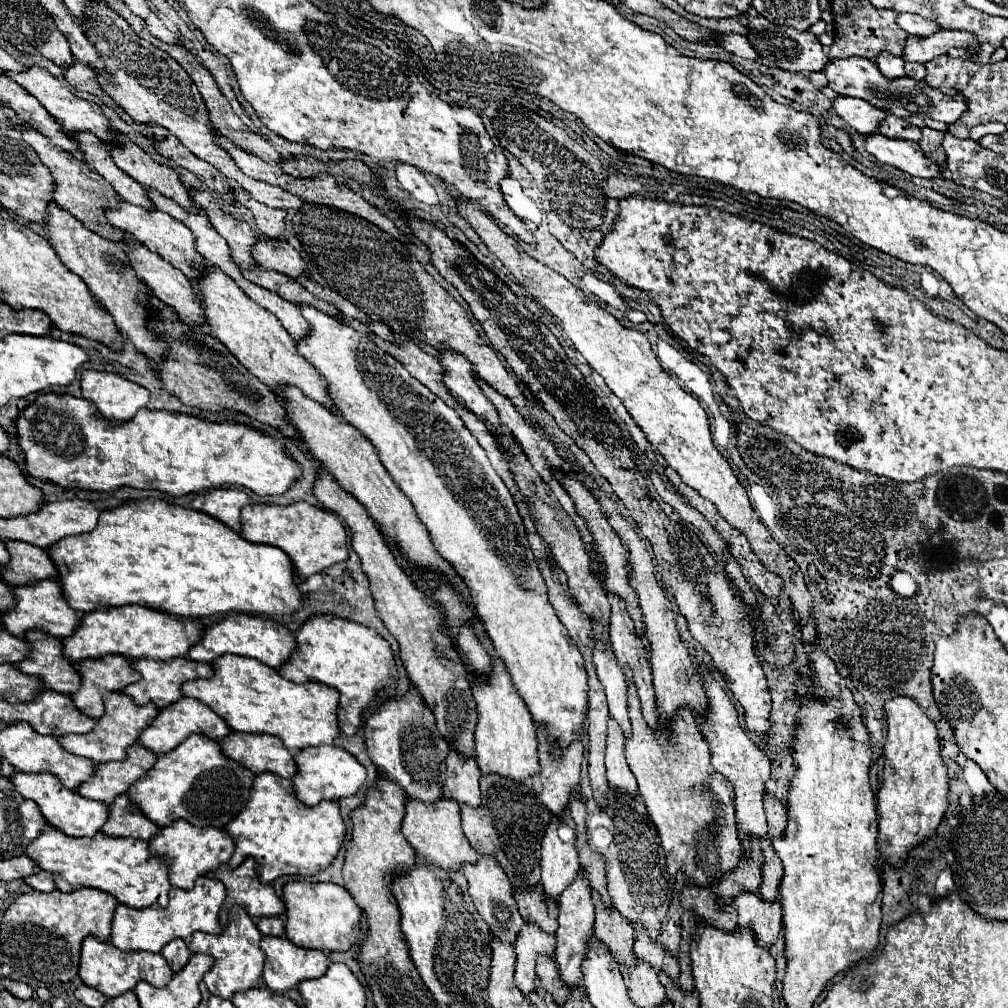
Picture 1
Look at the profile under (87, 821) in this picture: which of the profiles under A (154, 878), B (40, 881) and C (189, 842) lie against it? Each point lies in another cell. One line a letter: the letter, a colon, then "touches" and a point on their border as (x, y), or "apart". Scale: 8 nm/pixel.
A: touches (69, 835)
B: apart
C: apart

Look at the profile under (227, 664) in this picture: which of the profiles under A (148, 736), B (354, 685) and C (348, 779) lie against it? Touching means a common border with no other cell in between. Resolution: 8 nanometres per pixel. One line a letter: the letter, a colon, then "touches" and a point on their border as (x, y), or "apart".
A: touches (210, 709)
B: touches (323, 684)
C: touches (314, 746)

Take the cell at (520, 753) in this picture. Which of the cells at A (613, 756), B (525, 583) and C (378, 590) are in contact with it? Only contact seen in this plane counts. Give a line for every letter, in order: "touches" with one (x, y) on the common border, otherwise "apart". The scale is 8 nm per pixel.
A: apart
B: touches (510, 677)
C: touches (477, 717)

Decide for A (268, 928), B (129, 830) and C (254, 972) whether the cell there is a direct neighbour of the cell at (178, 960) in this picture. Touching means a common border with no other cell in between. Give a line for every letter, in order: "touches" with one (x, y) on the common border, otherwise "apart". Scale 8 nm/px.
A: apart
B: apart
C: touches (188, 946)

